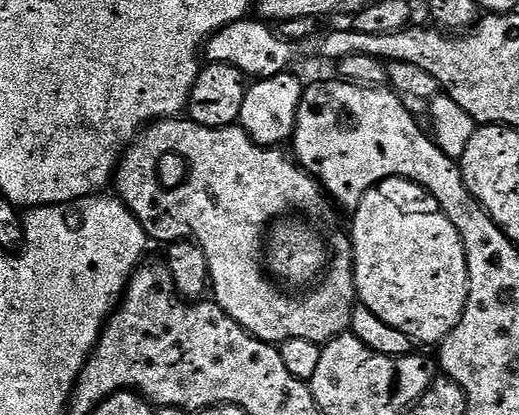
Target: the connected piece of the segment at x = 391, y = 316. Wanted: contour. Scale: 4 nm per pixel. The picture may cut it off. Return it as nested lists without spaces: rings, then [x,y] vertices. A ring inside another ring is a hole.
[[[409,179],[383,180],[376,187],[372,187],[368,193],[362,195],[352,215],[353,227],[350,226],[348,232],[353,241],[353,276],[360,306],[365,306],[379,322],[386,323],[391,330],[398,331],[399,334],[406,335],[407,338],[414,339],[417,343],[440,344],[442,339],[446,339],[453,332],[455,325],[459,325],[469,296],[469,270],[467,269],[463,241],[459,237],[459,229],[455,229],[455,225],[451,225],[451,221],[443,214],[440,205],[435,201],[435,197],[431,197],[428,191],[423,190],[420,185]]]

